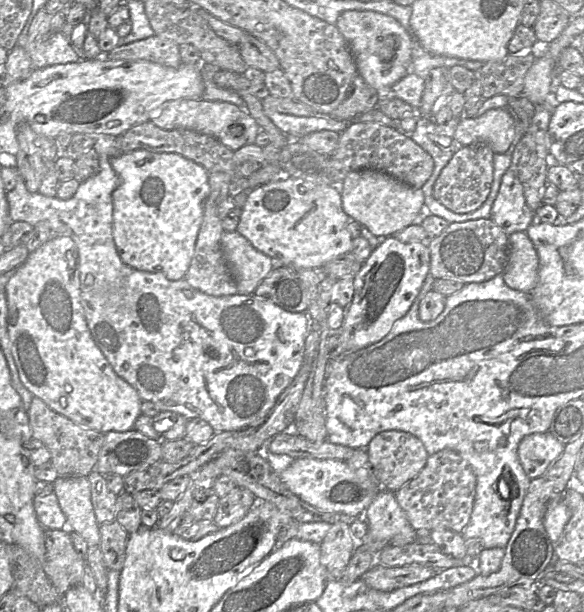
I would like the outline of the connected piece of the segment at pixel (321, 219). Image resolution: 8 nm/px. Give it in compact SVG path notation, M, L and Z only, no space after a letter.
M288 177L257 186L250 190L236 231L244 236L254 248L269 256L273 268L288 266L295 269L321 270L334 258L352 249L352 237L347 230L350 221L342 209L338 185L318 185L299 178Z

